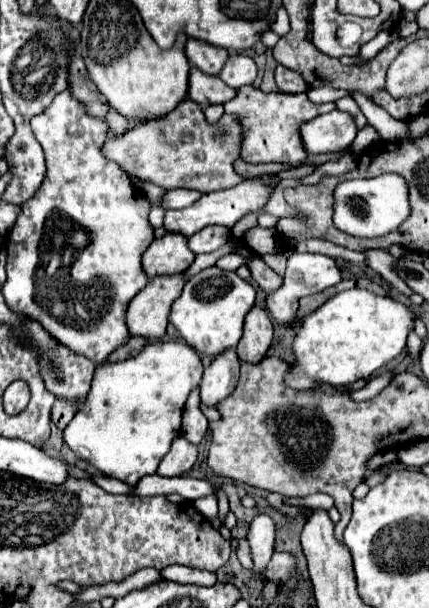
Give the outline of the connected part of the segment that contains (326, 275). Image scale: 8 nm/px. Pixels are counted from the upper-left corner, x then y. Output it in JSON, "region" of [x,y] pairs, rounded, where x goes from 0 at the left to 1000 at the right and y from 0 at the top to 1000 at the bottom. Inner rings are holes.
{"region":[[[690,416],[671,426],[671,439],[667,439],[667,456],[655,472],[643,479],[620,485],[620,512],[662,538],[678,538],[688,523],[695,497],[699,488],[727,485],[727,482],[746,482],[769,469],[783,469],[797,462],[797,449],[783,436],[779,426],[760,423],[760,419],[741,419],[741,416]]]}

